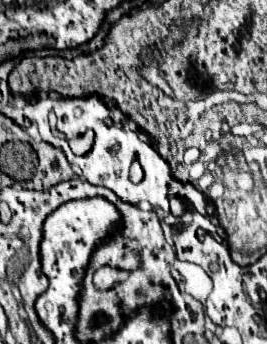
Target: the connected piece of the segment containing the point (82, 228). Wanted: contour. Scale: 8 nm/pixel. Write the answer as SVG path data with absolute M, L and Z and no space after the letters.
M85 198L75 200L59 206L55 212L51 212L43 226L43 242L41 242L41 266L43 274L49 278L49 284L53 280L53 266L47 270L47 264L57 262L59 264L59 284L61 292L69 292L67 296L81 296L81 280L85 278L91 254L95 248L99 248L107 238L115 236L123 228L121 212L105 198Z

